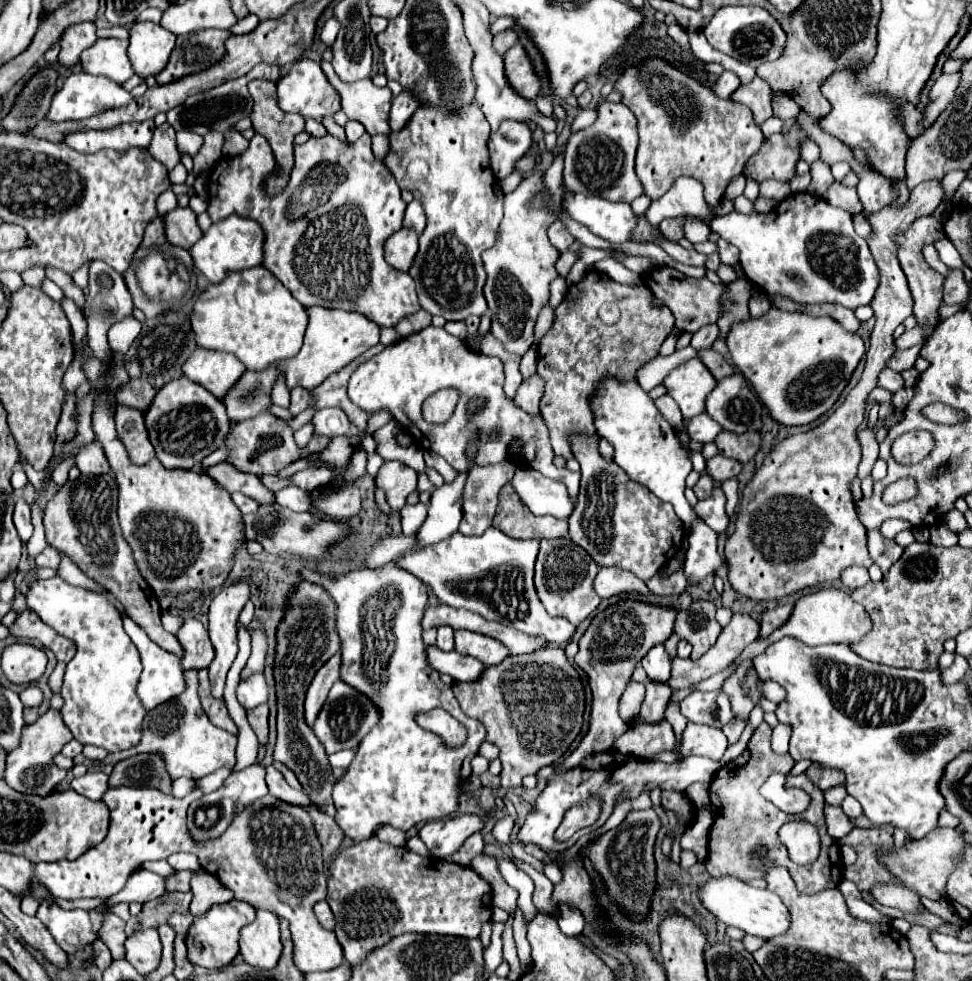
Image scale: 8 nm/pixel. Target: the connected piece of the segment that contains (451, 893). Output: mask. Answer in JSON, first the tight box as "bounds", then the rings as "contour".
{"bounds":[327,838,491,964],"contour":[[[377,838],[363,840],[337,852],[329,866],[329,894],[327,902],[335,914],[335,934],[345,952],[345,960],[361,964],[365,954],[383,946],[391,938],[405,932],[427,932],[427,934],[453,934],[463,938],[477,938],[481,926],[491,914],[491,886],[469,866],[445,862],[437,858],[423,858],[407,848],[395,848]]]}

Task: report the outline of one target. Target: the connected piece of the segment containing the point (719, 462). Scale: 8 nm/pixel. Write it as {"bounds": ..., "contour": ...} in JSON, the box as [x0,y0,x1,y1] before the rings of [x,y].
{"bounds":[705,454,741,482],"contour":[[[717,454],[717,456],[713,456],[711,460],[707,460],[707,468],[705,468],[705,472],[707,472],[713,480],[723,482],[723,480],[735,478],[735,476],[741,472],[741,462]]]}

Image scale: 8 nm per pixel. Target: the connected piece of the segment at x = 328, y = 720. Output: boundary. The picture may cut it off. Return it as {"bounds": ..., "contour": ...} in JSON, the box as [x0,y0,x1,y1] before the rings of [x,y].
{"bounds":[313,680,381,754],"contour":[[[339,680],[329,690],[329,696],[321,712],[317,714],[313,730],[319,742],[325,746],[325,752],[333,754],[345,748],[357,748],[359,742],[369,734],[369,730],[377,726],[379,718],[381,718],[381,712],[377,712],[377,704],[373,704],[363,692],[357,692],[355,688],[349,688],[349,684],[343,684],[343,680]]]}

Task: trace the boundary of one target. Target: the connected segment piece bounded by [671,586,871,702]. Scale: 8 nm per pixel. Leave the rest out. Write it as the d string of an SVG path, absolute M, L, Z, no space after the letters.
M835 586L823 588L823 590L819 588L819 590L811 592L811 594L803 594L803 596L793 604L793 612L791 612L789 620L787 620L781 628L777 628L769 638L765 638L765 640L761 640L761 642L755 640L755 642L749 644L749 646L743 650L743 654L729 664L724 671L721 671L688 689L673 692L671 700L675 698L675 700L679 702L679 700L683 700L685 696L688 696L694 691L706 692L718 690L723 682L735 671L735 666L737 666L739 662L742 662L747 658L753 658L753 656L757 656L757 654L761 654L761 652L765 650L765 646L769 646L771 642L775 642L775 640L779 640L779 638L783 638L783 636L793 636L793 638L797 638L797 640L801 640L801 642L805 642L805 644L809 644L809 646L819 646L819 644L839 644L839 642L845 644L845 642L857 642L857 640L861 640L869 628L871 628L871 620L869 620L865 608L863 608L861 604L857 604L857 602L849 596L849 592L845 592L845 590L841 590L841 588L835 588Z

